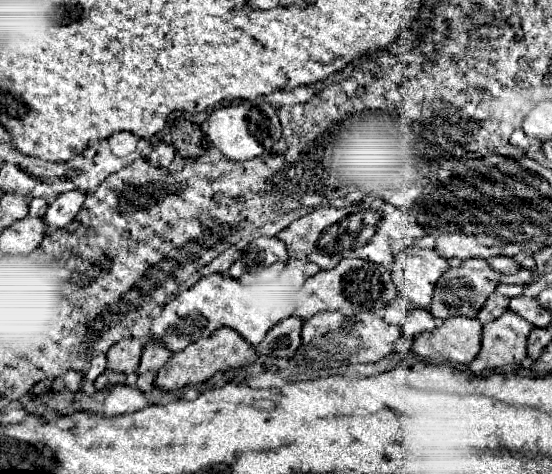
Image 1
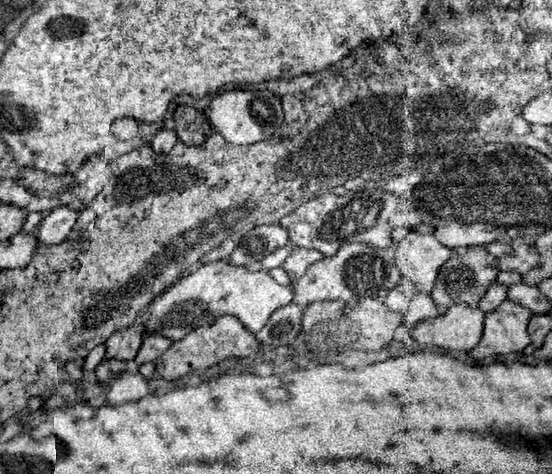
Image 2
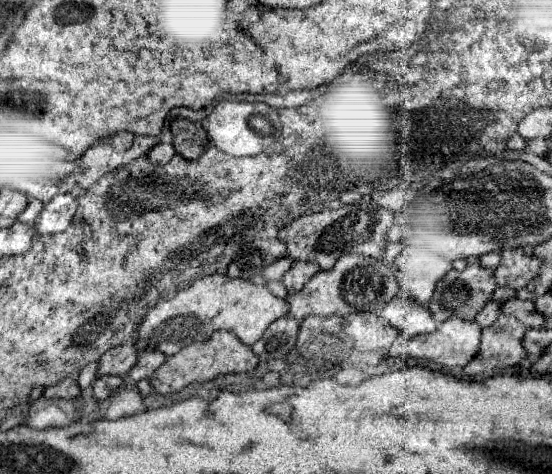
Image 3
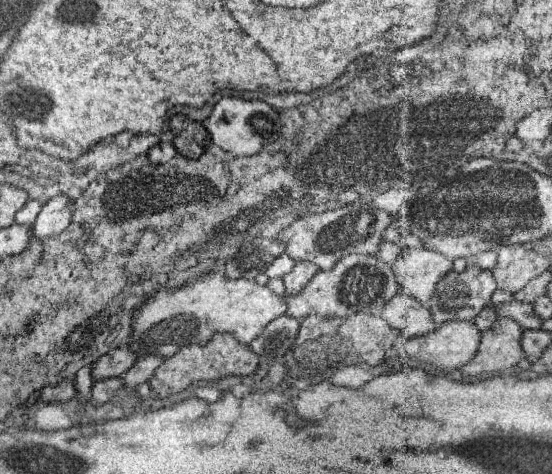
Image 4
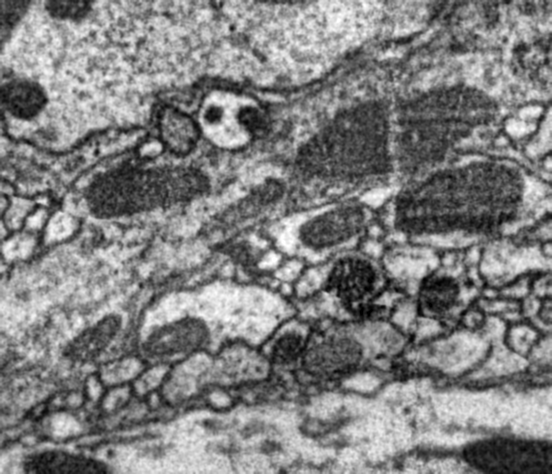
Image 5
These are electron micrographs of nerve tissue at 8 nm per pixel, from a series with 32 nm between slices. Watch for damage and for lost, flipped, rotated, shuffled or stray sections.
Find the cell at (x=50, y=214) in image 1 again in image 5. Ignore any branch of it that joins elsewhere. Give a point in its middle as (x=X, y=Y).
(x=64, y=222)

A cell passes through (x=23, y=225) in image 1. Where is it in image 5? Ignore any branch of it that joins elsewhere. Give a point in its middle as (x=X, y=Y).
(x=20, y=246)

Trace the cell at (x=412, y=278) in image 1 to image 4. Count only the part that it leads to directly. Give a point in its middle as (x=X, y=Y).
(x=418, y=271)

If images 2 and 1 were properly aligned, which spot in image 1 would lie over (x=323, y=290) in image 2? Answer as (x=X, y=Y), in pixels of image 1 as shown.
(x=320, y=303)

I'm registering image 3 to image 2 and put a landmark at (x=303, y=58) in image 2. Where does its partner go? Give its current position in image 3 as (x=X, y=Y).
(x=300, y=71)

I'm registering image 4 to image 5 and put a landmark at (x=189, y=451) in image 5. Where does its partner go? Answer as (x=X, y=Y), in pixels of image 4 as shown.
(x=178, y=446)

